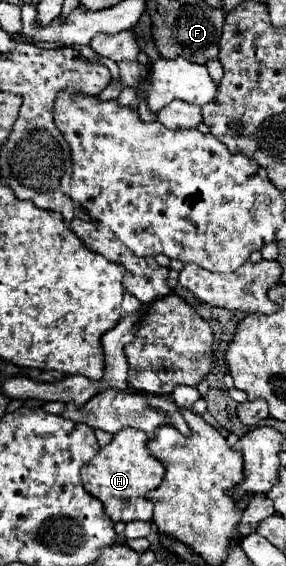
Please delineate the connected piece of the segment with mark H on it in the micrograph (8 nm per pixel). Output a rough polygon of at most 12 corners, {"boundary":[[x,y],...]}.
{"boundary":[[122,428],[82,468],[112,522],[152,520],[164,466]]}

